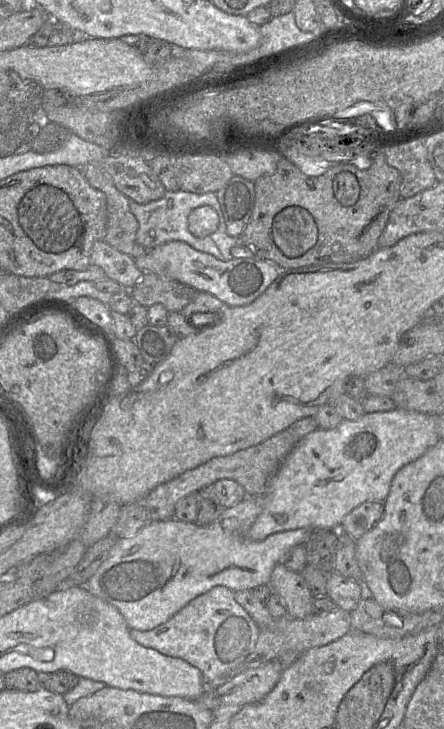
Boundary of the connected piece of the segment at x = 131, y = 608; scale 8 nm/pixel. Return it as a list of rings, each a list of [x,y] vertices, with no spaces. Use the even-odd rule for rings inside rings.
[[[176,518],[151,521],[134,536],[117,540],[106,560],[88,580],[86,588],[114,606],[131,630],[148,631],[165,623],[194,598],[215,587],[224,586],[236,593],[269,584],[280,558],[291,548],[305,545],[311,532],[303,528],[287,530],[271,534],[262,541],[254,541],[246,534],[225,530],[220,522],[199,526],[195,522],[183,522]]]

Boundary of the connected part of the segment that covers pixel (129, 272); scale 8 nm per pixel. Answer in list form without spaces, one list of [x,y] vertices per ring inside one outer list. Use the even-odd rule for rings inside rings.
[[[104,240],[93,244],[90,265],[101,268],[109,279],[126,289],[132,289],[143,275],[133,257],[113,248]]]

